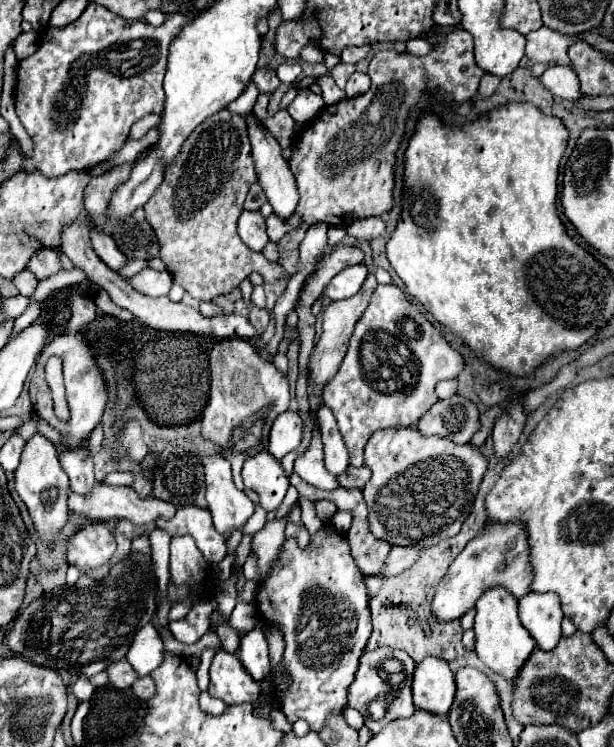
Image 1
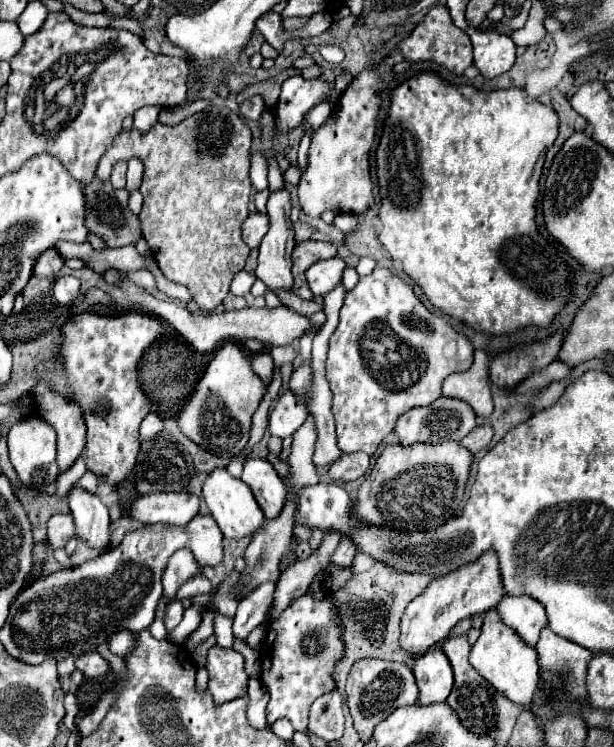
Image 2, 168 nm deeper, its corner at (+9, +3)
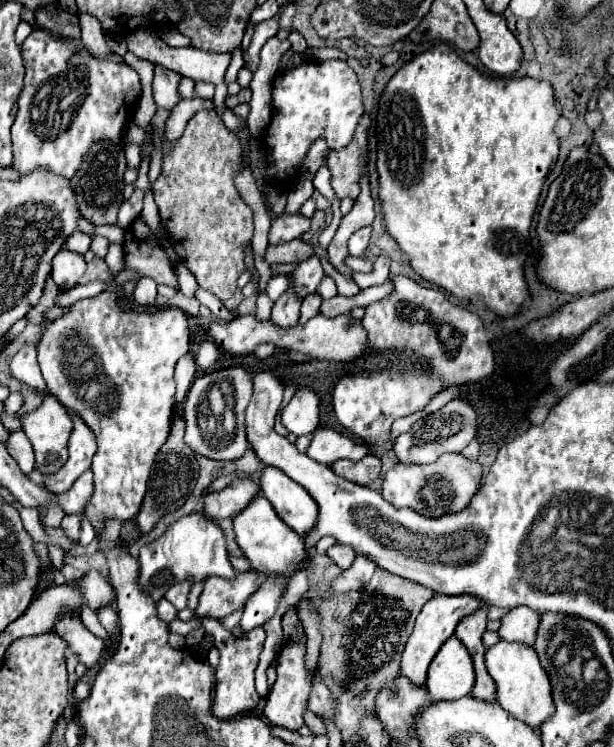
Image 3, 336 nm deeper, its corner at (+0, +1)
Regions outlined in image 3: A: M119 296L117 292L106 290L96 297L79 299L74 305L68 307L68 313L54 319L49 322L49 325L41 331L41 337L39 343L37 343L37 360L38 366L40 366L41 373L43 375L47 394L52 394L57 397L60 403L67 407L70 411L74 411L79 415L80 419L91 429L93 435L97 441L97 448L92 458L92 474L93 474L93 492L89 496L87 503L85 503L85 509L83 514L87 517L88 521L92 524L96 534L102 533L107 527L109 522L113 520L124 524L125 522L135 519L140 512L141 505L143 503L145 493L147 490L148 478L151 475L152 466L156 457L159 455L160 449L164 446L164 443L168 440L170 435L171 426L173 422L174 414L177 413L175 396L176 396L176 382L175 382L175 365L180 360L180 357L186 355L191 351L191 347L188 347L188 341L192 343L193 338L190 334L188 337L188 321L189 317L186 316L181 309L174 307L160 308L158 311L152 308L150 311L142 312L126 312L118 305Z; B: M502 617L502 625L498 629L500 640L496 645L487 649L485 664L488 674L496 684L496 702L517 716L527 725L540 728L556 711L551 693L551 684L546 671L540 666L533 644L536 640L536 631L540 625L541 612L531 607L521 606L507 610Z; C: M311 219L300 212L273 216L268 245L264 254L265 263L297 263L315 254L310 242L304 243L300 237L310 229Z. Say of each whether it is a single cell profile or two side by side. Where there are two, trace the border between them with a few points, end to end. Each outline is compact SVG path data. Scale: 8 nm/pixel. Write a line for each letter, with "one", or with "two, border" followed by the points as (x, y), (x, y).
A: one
B: two, border (501, 640), (517, 642), (532, 646)
C: two, border (299, 238), (293, 238), (279, 244), (269, 244)

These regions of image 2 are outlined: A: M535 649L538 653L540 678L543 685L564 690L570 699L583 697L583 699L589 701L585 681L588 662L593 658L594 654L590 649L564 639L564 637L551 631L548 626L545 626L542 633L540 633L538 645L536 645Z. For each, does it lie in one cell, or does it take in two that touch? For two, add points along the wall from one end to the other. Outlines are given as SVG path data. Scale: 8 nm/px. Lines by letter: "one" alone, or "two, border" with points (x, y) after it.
A: one

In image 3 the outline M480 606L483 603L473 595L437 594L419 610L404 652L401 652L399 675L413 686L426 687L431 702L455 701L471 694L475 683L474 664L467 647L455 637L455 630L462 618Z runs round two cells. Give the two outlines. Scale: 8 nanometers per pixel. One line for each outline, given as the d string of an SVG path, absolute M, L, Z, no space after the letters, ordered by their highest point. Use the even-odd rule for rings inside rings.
M437 594L429 599L424 608L419 610L411 635L409 635L404 652L401 652L400 674L409 683L416 687L425 687L429 666L435 659L436 653L443 643L455 634L456 627L462 618L471 615L473 611L478 610L483 603L473 595L443 595Z
M455 634L443 643L432 660L425 687L429 700L455 701L471 694L475 683L472 657Z

